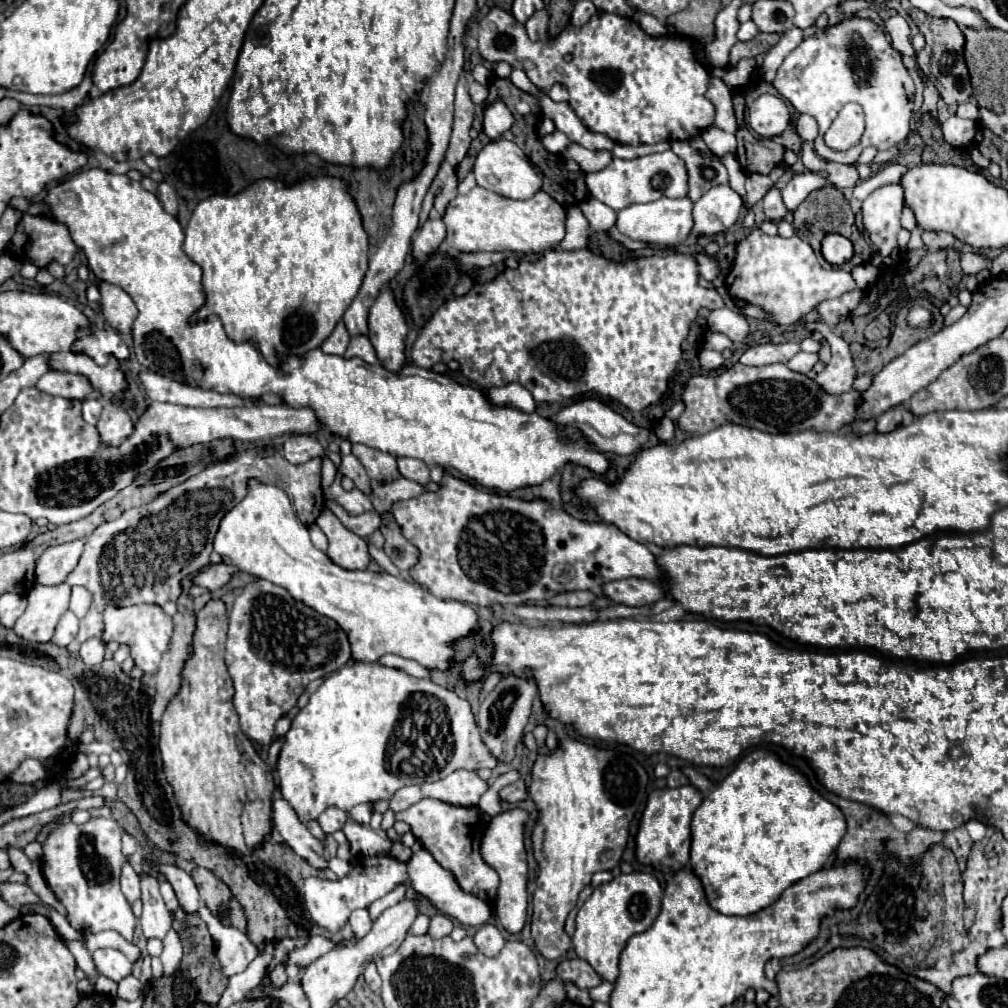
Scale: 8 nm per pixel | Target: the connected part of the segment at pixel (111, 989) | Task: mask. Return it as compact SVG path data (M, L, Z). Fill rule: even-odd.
M99 975L97 981L95 981L95 991L103 993L103 995L109 995L109 997L115 997L117 983L111 981L111 979L107 979L107 977L103 977L103 975Z

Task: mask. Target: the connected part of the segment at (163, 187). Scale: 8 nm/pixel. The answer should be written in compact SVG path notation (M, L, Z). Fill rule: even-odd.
M161 183L157 189L157 197L159 197L163 209L175 217L177 215L177 193L175 193L175 189L167 183Z

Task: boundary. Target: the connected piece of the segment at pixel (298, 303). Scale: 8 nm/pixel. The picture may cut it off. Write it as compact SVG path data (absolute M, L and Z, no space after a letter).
M317 177L293 187L281 181L257 181L239 195L213 195L201 201L185 229L183 251L201 267L207 295L205 305L195 311L191 323L215 313L233 343L253 343L263 359L277 367L283 357L303 357L331 335L361 287L369 241L357 205L347 193L347 183L335 177Z

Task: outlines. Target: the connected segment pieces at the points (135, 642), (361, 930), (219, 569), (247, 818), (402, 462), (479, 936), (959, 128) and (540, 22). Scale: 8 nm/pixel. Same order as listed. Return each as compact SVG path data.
M131 605L131 607L107 607L105 609L105 631L103 641L125 643L131 649L135 665L143 673L153 673L161 661L163 651L167 649L173 635L173 621L159 605Z
M367 909L353 911L351 917L349 917L349 923L351 923L351 929L353 929L353 933L355 933L357 939L363 939L371 931L371 925L373 925Z
M229 563L209 565L205 571L197 573L193 581L195 581L195 585L213 591L213 589L221 589L221 587L225 587L225 585L233 579L233 575L235 575L237 571L239 571L239 569L237 569L237 567L231 567Z
M209 601L199 613L197 613L197 631L193 635L193 657L185 663L183 667L183 685L181 685L181 691L173 697L173 701L169 703L165 715L163 715L163 721L161 721L161 739L159 739L159 751L161 751L161 759L163 759L163 773L167 777L167 781L171 783L173 791L175 791L175 799L179 803L179 809L181 809L181 815L183 815L183 821L189 825L189 827L195 827L195 831L199 831L199 835L203 835L203 839L207 839L209 843L219 843L221 847L225 847L227 851L239 851L239 855L247 855L247 851L255 851L255 847L259 847L259 843L263 843L263 839L271 833L273 829L273 823L271 823L271 813L273 813L273 795L275 795L275 775L273 775L273 769L263 761L259 759L253 743L241 733L239 729L239 717L237 717L237 711L233 707L233 683L231 683L231 677L227 673L227 667L223 663L223 655L225 655L225 639L227 639L227 609L225 609L225 603L223 601Z
M397 457L397 465L399 465L399 473L411 481L417 481L421 485L425 485L429 481L429 467L427 463L419 461L419 459L411 459L411 457Z
M493 923L481 925L479 931L475 933L473 941L475 941L477 949L479 949L483 955L487 955L487 957L495 957L495 955L503 949L503 945L505 945L505 939L503 939L501 931L499 931Z
M951 115L943 125L943 137L949 145L955 145L955 147L965 147L973 141L979 125L977 121L971 121L971 119L959 119L955 115Z
M547 9L535 11L535 15L531 15L531 19L527 19L525 29L527 29L527 33L533 41L539 41L539 39L547 37L547 21L549 21Z

